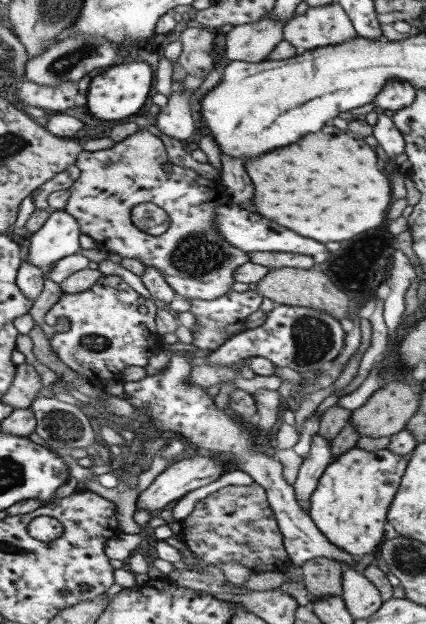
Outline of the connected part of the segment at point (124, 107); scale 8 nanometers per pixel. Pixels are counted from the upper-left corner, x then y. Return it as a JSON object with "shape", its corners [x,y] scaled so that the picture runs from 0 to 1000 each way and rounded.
{"shape":[[[303,98],[235,112],[211,127],[202,146],[204,178],[235,192],[282,192],[324,179],[357,135],[357,112],[343,98]]]}

